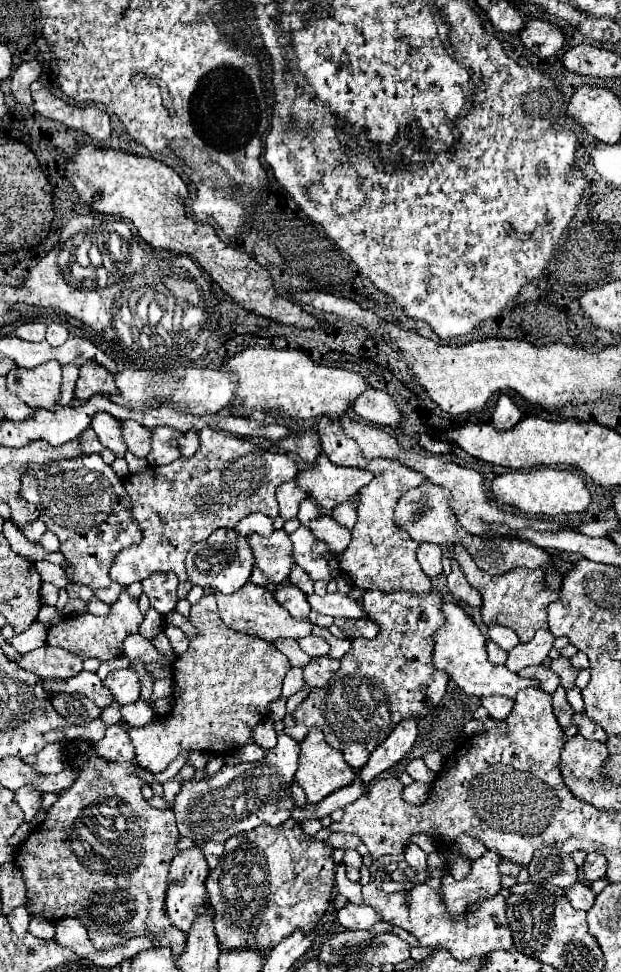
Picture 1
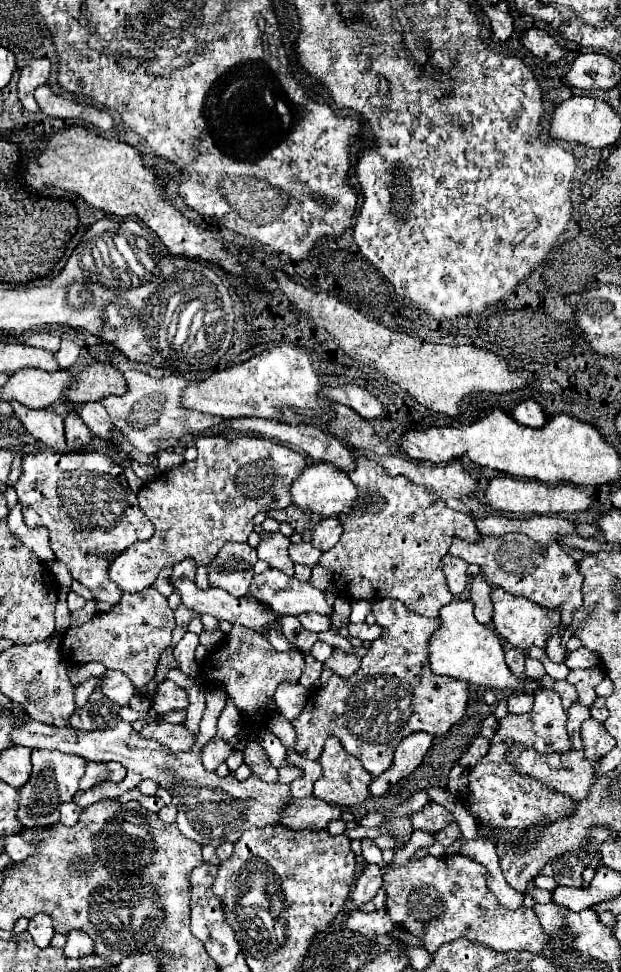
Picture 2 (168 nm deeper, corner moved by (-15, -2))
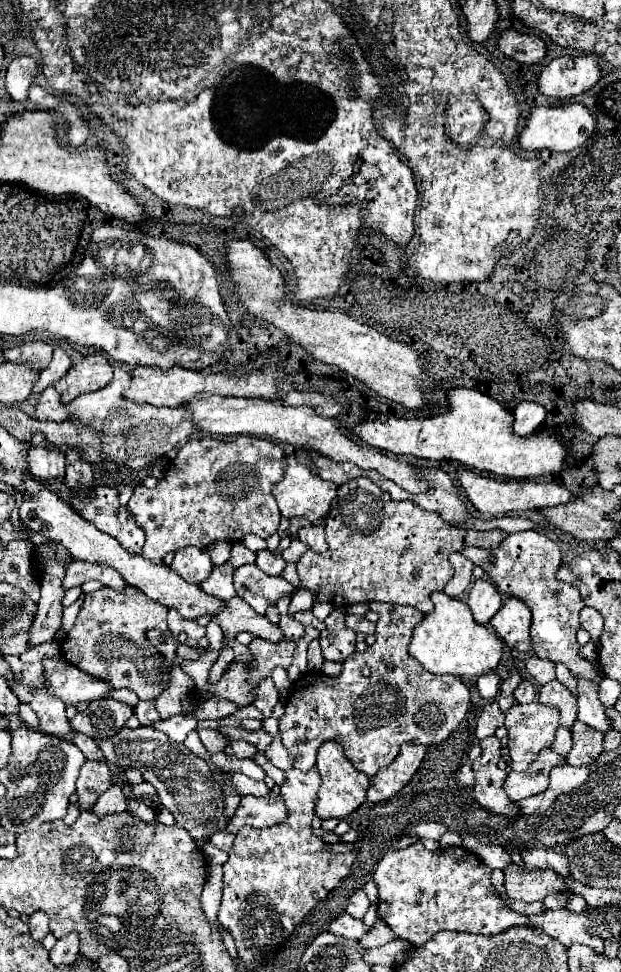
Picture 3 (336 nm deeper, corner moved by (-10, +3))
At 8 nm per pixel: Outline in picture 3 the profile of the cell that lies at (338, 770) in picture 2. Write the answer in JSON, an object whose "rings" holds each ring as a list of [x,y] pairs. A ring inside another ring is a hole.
{"rings":[[[327,740],[317,748],[317,770],[321,774],[321,786],[319,786],[317,802],[315,802],[315,810],[319,818],[323,820],[343,818],[365,802],[369,778],[353,768],[353,764],[343,756],[343,750],[335,740]]]}

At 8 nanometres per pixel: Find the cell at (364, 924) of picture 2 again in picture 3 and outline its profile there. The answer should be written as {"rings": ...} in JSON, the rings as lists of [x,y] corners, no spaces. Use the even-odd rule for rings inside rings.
{"rings":[[[341,914],[339,918],[335,918],[331,922],[329,930],[333,934],[345,936],[345,938],[353,938],[353,940],[361,940],[367,934],[367,926],[363,924],[363,920],[351,918],[351,914]]]}

